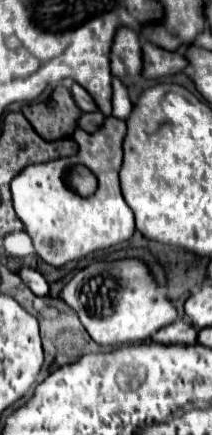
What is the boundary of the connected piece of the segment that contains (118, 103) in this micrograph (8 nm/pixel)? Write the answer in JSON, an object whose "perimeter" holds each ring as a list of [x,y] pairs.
{"perimeter":[[[113,79],[113,117],[119,117],[119,119],[127,119],[131,115],[131,101],[129,101],[129,95],[127,95],[127,89],[123,87],[121,81]]]}

